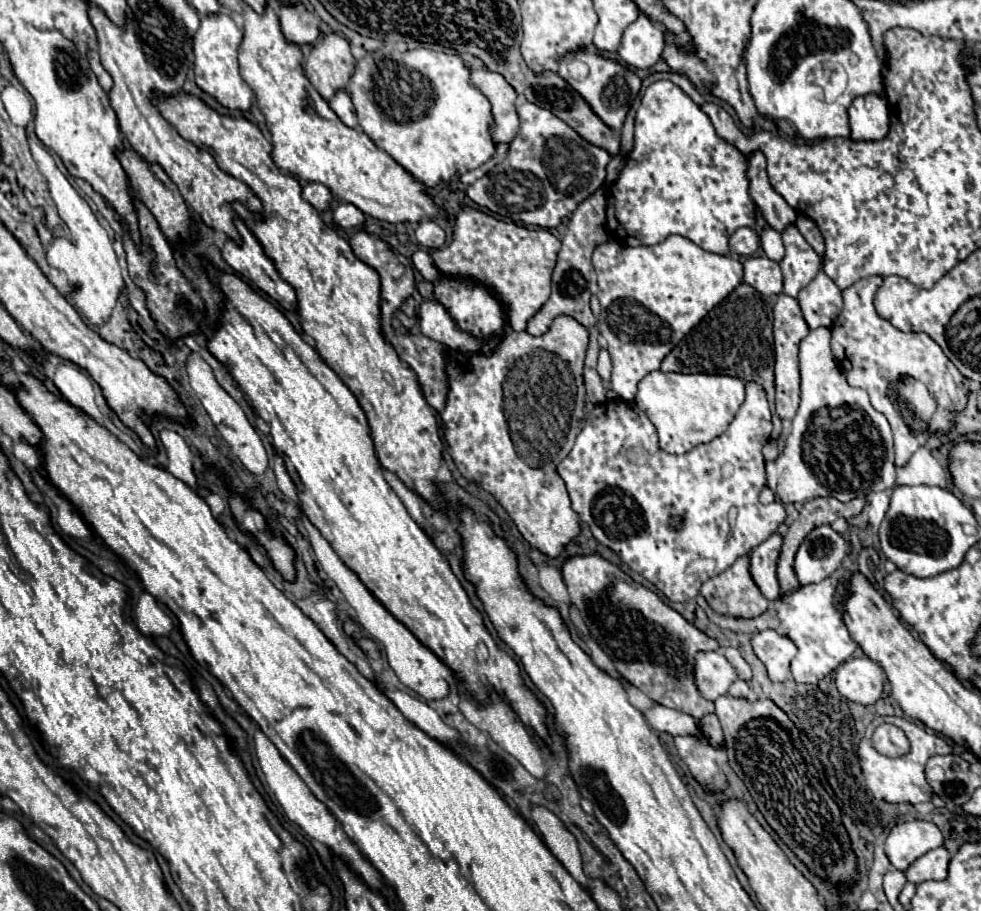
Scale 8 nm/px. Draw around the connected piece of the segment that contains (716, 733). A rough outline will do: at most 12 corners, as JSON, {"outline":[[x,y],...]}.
{"outline":[[715,714],[701,718],[701,732],[715,748],[723,746],[723,732]]}

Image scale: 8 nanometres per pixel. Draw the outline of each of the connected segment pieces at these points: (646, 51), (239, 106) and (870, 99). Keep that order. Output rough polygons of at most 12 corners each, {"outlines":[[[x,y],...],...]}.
{"outlines":[[[645,14],[621,36],[619,56],[637,68],[661,60],[665,32]],[[203,16],[193,36],[197,86],[231,110],[249,110],[243,40],[231,16]],[[867,94],[849,106],[853,140],[881,140],[887,98]]]}

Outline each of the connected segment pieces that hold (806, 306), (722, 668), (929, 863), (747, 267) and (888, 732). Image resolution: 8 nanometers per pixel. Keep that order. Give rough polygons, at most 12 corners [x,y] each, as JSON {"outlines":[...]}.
{"outlines":[[[823,272],[799,292],[811,330],[833,326],[841,290]],[[697,652],[693,676],[707,700],[727,694],[735,668],[721,652]],[[943,846],[913,860],[905,876],[913,884],[945,880],[951,854]],[[751,256],[743,280],[763,296],[781,294],[783,274],[775,260]],[[879,726],[873,744],[885,756],[909,752],[897,726]]]}

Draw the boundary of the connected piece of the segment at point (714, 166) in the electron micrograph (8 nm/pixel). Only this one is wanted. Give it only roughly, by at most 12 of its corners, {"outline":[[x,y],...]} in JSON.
{"outline":[[669,80],[607,190],[625,246],[727,254],[755,228],[747,158]]}

